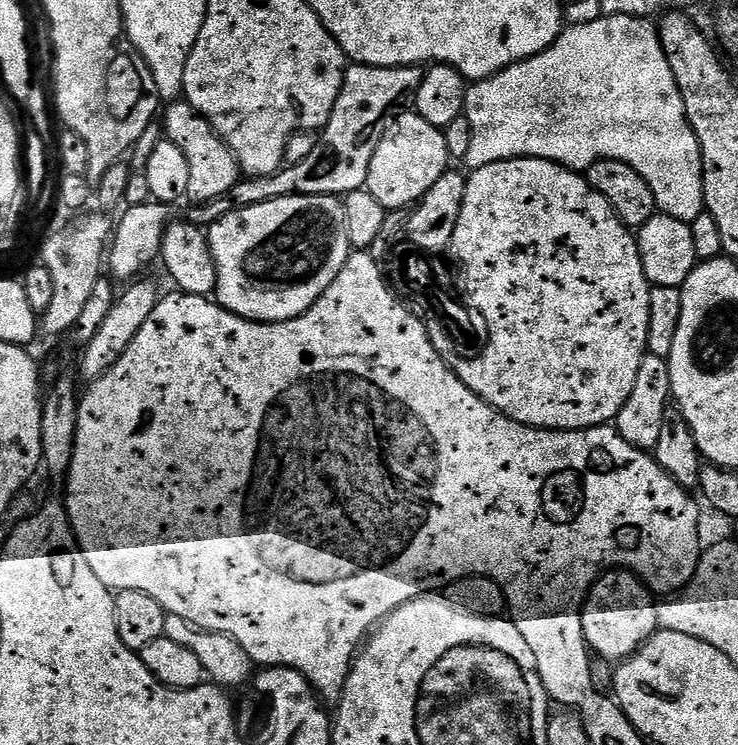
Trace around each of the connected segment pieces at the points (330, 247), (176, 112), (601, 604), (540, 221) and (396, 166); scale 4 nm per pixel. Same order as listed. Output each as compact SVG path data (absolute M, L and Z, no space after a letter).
M283 196L270 202L262 202L258 206L236 208L230 214L223 216L218 223L211 225L207 229L206 235L216 263L216 290L214 293L216 303L227 312L241 316L243 320L256 320L260 324L277 324L304 316L306 310L310 310L310 306L314 306L314 302L318 302L318 298L330 286L330 282L334 282L334 278L338 278L342 266L348 261L350 255L344 206L335 196Z
M172 102L163 109L162 132L169 142L182 150L182 154L186 154L186 166L190 166L187 199L192 200L193 205L205 204L217 200L219 196L229 195L232 187L242 178L240 164L226 142L187 102Z
M608 570L592 585L580 614L583 643L597 657L623 662L658 631L658 600L633 572Z
M531 158L499 160L481 168L471 169L466 179L462 210L458 214L458 222L454 226L454 234L447 248L456 255L456 260L460 260L464 268L468 300L472 300L472 304L476 304L476 308L480 308L480 312L488 316L488 325L492 328L491 338L483 341L481 348L484 349L477 356L472 356L469 360L460 356L456 361L454 359L451 361L453 374L490 407L497 408L501 414L514 422L531 428L575 432L586 428L598 428L615 421L618 410L622 410L626 398L630 398L630 390L634 390L638 366L642 366L642 358L648 352L652 288L642 270L642 258L636 245L636 236L616 217L610 202L606 202L606 198L602 198L602 194L598 194L598 190L594 190L581 173L572 172L561 164Z
M405 110L385 128L380 136L378 146L370 158L366 190L378 200L385 210L392 210L392 208L408 210L427 194L430 186L434 186L434 182L438 182L438 178L442 178L449 168L450 157L446 150L446 138L443 131L430 126L430 122L426 122L426 118L419 116L415 110Z

